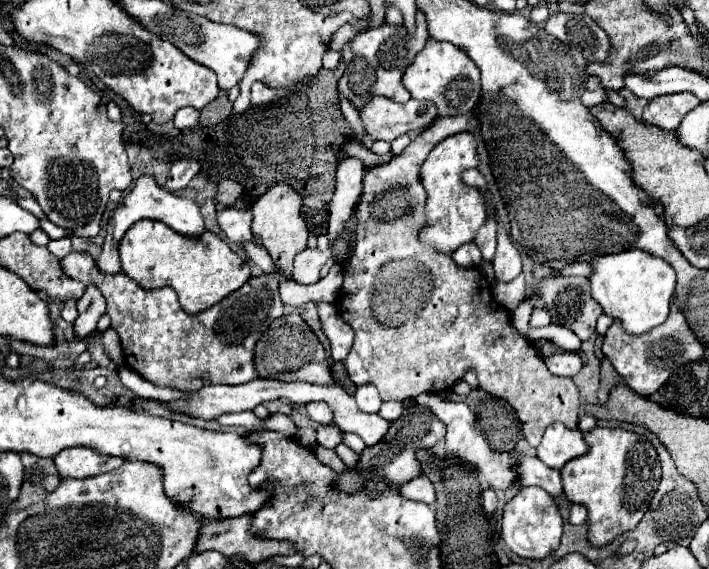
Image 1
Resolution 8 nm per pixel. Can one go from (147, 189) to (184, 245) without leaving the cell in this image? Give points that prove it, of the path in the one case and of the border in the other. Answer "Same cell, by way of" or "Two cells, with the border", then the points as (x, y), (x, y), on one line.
Two cells, with the border (119, 246), (126, 230), (140, 220), (148, 219), (164, 223), (172, 228), (173, 231), (185, 234), (186, 236), (199, 236), (207, 230)

